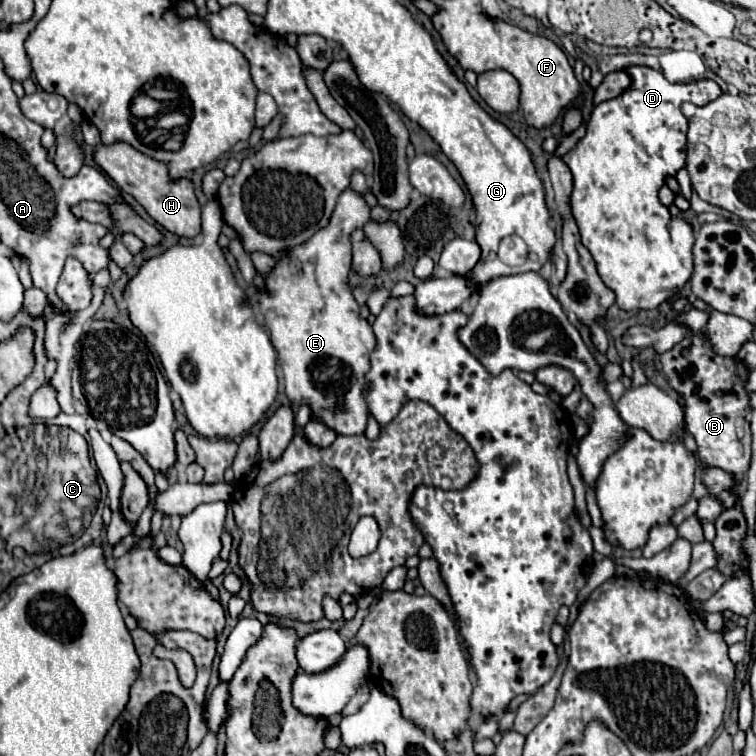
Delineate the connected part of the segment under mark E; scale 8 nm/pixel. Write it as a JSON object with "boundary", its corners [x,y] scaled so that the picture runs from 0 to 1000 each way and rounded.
{"boundary":[[[459,247],[446,263],[446,274],[435,298],[419,306],[406,321],[390,327],[380,340],[366,345],[364,358],[351,369],[358,388],[340,388],[332,393],[343,401],[343,409],[351,419],[351,435],[356,438],[356,446],[374,478],[380,525],[393,536],[406,533],[414,544],[414,552],[427,557],[448,575],[478,575],[488,552],[480,517],[483,493],[488,491],[488,467],[496,462],[496,443],[491,430],[475,419],[475,403],[459,377],[464,358],[462,311],[467,303],[480,300],[488,292],[488,284],[491,274],[485,271],[483,261]]]}

